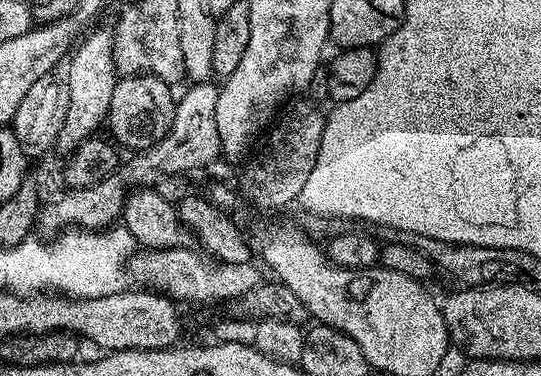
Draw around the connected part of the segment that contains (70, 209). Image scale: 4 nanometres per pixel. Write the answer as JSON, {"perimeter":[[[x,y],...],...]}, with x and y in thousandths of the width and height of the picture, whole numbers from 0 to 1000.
{"perimeter":[[[355,221],[346,229],[340,261],[335,255],[325,271],[325,303],[318,346],[311,351],[292,383],[264,399],[246,449],[224,447],[207,468],[189,476],[157,503],[126,503],[105,535],[79,548],[70,580],[72,606],[83,609],[89,625],[102,622],[120,604],[139,604],[165,614],[183,614],[201,606],[224,585],[229,540],[240,511],[237,489],[257,471],[274,468],[287,476],[307,460],[353,463],[353,449],[383,452],[392,431],[409,415],[410,388],[403,359],[403,285],[405,234],[392,221]]]}

